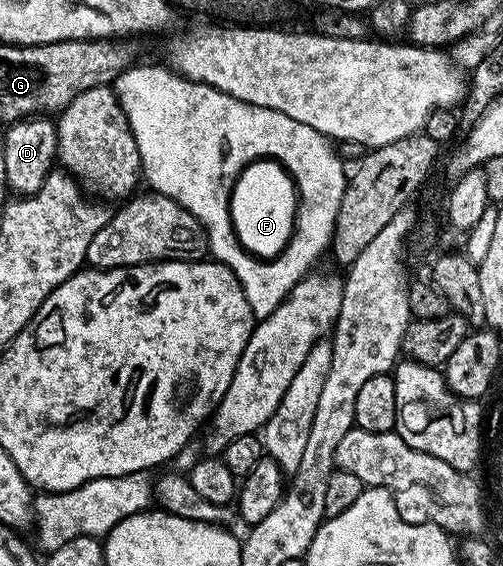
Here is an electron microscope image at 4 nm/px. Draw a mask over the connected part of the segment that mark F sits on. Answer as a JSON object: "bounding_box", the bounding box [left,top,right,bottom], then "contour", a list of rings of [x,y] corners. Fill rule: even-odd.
{"bounding_box":[229,159,298,260],"contour":[[[272,159],[250,162],[234,182],[229,201],[233,228],[246,253],[262,260],[278,256],[293,234],[298,201],[296,186],[284,166]]]}

